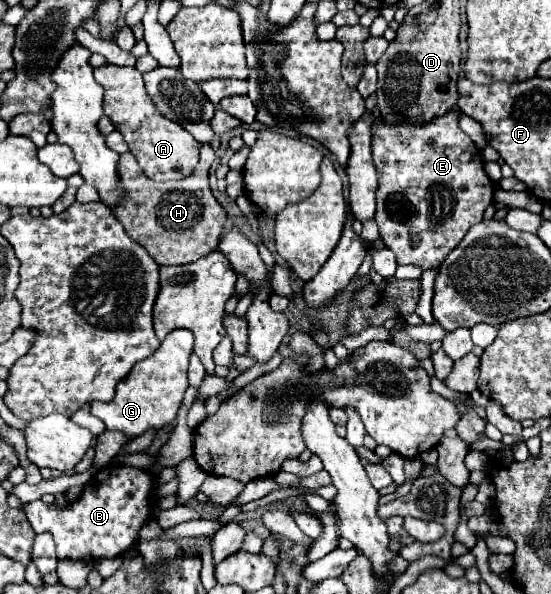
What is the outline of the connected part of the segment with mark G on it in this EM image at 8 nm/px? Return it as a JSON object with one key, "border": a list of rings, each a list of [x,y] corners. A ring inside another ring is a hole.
{"border":[[[174,329],[166,335],[162,345],[156,349],[154,355],[142,359],[132,367],[132,371],[118,383],[116,395],[112,401],[92,401],[90,409],[92,415],[98,417],[106,429],[120,431],[126,437],[138,437],[146,431],[164,429],[170,421],[174,421],[178,405],[184,397],[188,387],[188,359],[192,355],[194,335],[188,329]]]}

